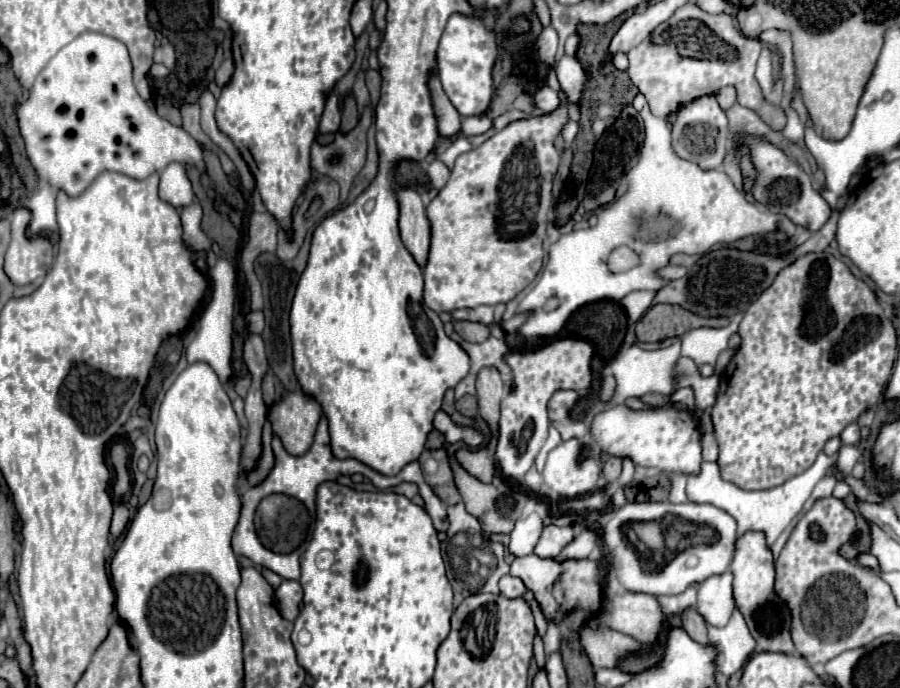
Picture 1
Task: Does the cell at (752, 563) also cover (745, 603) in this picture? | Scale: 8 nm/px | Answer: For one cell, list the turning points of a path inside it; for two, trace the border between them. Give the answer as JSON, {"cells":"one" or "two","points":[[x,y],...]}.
{"cells":"one","points":[[745,602]]}

